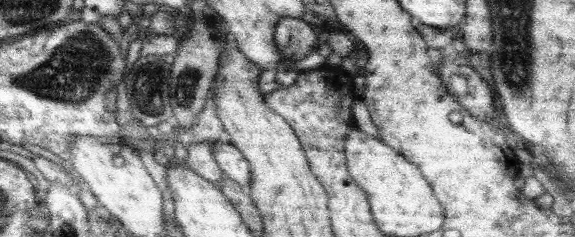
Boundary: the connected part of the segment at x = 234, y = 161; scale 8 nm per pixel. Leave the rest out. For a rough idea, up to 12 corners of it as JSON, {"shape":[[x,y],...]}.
{"shape":[[213,143],[213,159],[227,179],[249,189],[249,164],[235,146]]}

